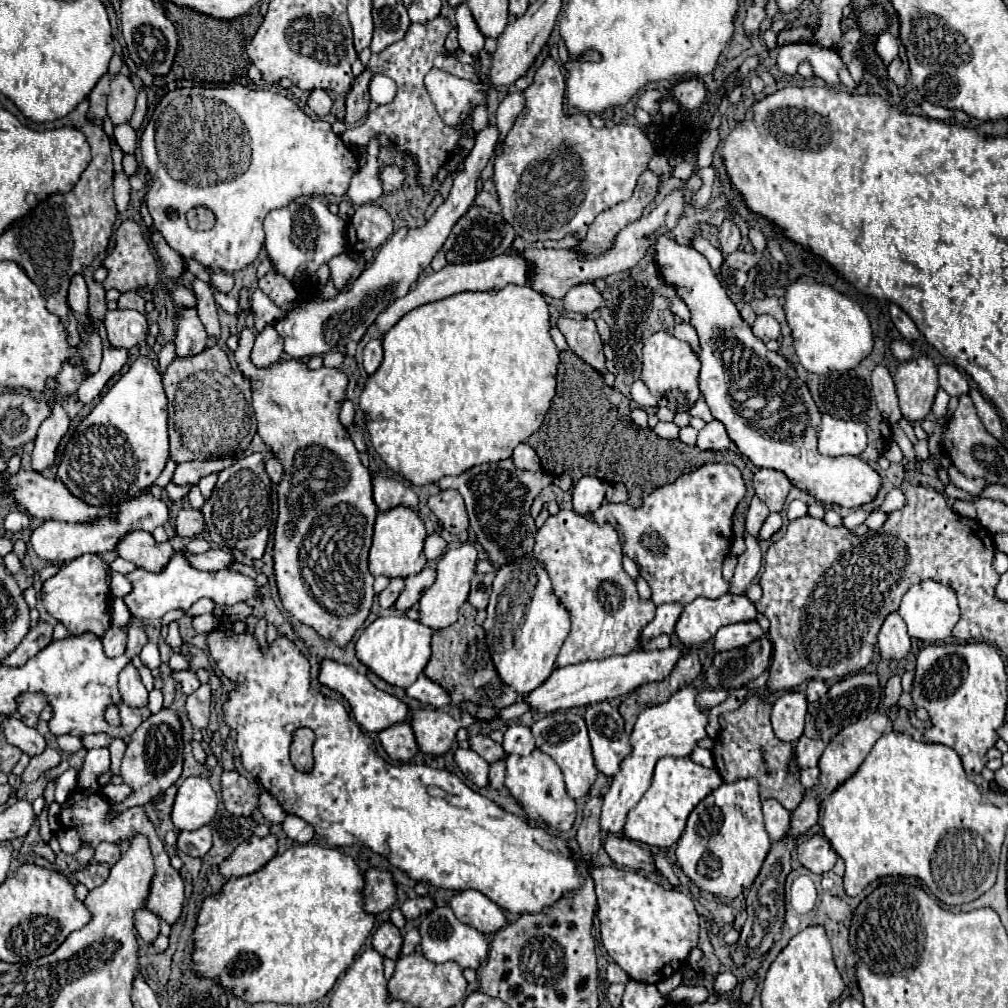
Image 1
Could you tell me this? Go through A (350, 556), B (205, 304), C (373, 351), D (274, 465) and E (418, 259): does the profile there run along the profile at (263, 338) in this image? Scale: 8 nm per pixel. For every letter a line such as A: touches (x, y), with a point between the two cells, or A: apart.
A: touches (255, 364)
B: apart
C: apart
D: apart
E: touches (280, 336)

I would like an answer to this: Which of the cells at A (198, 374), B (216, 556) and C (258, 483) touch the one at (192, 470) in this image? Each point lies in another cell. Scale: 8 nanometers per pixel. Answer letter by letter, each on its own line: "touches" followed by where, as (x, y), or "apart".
A: touches (209, 459)
B: apart
C: touches (230, 465)

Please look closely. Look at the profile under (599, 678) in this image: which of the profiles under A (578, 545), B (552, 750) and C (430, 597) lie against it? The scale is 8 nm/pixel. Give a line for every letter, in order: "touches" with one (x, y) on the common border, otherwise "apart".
A: touches (598, 659)
B: touches (557, 710)
C: apart

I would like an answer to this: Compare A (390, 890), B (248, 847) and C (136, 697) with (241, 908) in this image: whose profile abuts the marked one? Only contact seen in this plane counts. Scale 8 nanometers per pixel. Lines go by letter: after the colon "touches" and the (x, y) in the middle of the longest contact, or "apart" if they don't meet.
A: touches (363, 897)
B: touches (255, 870)
C: apart

